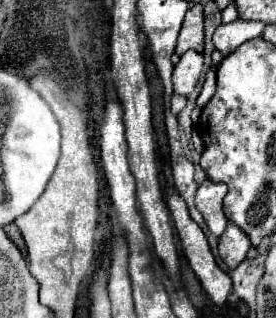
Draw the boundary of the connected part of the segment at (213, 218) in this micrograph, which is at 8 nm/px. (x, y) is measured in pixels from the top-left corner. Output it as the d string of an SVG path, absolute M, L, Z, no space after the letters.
M209 178L199 186L197 196L195 196L195 206L197 210L203 214L209 230L215 236L221 236L225 226L227 226L227 218L223 214L223 198L227 194L227 186L225 184L215 184Z

